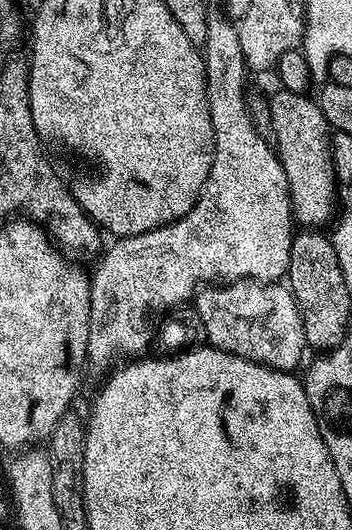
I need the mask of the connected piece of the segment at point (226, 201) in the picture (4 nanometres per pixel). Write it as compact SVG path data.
M226 16L218 17L209 17L209 32L201 47L215 137L215 155L207 183L203 185L191 211L183 218L178 218L169 226L112 241L112 246L110 243L102 251L98 259L99 267L95 275L92 273L89 278L91 319L87 362L95 370L107 372L120 360L135 360L146 355L147 345L153 342L153 319L176 306L184 305L200 289L201 284L211 284L216 280L247 279L275 284L287 273L293 237L289 180L272 143L261 140L247 107L249 71L241 52L238 25Z

